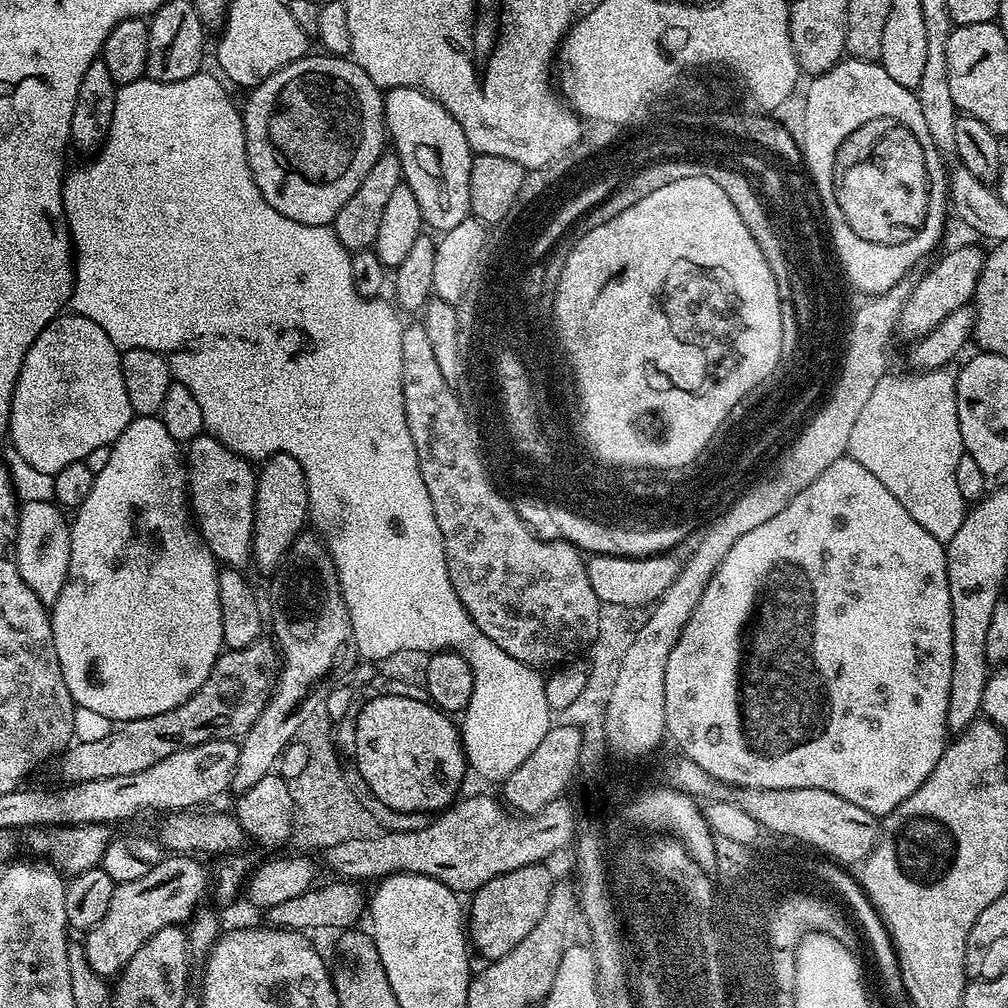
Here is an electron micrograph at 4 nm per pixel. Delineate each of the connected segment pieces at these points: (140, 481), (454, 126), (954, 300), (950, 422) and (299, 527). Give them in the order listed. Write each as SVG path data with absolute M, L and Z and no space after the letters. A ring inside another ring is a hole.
M158 418L133 419L132 423L124 429L122 436L123 443L112 448L110 462L101 472L96 473L94 490L90 498L86 498L86 502L82 502L82 506L76 509L77 520L70 526L68 577L58 594L56 603L50 608L54 646L58 650L62 678L66 678L66 686L73 700L79 706L104 714L113 722L150 718L154 714L174 710L174 706L186 702L186 698L193 696L202 686L202 682L206 682L217 658L225 651L222 638L222 606L218 602L218 578L221 569L218 567L218 561L213 558L212 552L204 545L190 511L188 473L185 461L182 459L181 445L174 438L170 438L170 434L166 434L166 426Z
M390 88L383 93L384 122L391 147L400 159L404 171L403 183L414 190L414 198L418 198L418 206L424 215L425 225L430 229L437 228L437 233L454 230L458 222L462 222L471 213L470 206L470 166L474 155L468 145L466 134L462 134L462 126L432 96L420 92L417 88Z
M964 244L961 248L946 253L920 281L915 281L912 293L908 296L908 300L902 308L902 314L896 323L899 335L901 337L904 335L908 342L915 342L920 337L930 334L930 330L934 330L946 317L954 314L954 310L969 307L973 303L976 294L978 280L984 269L985 257L985 249L975 248L972 244Z
M951 367L916 370L913 376L892 376L885 374L874 386L874 394L870 394L870 402L862 406L862 414L858 414L858 422L854 422L854 430L850 430L850 442L847 455L854 462L866 466L902 507L910 513L910 518L922 526L929 534L934 534L941 542L946 542L962 530L962 522L966 515L966 502L958 490L958 478L954 478L954 470L958 470L960 457L965 455L962 434L958 426L958 406L956 405L956 372Z
M276 452L259 465L252 531L252 560L260 568L279 569L292 543L305 531L309 519L306 474L298 458Z

